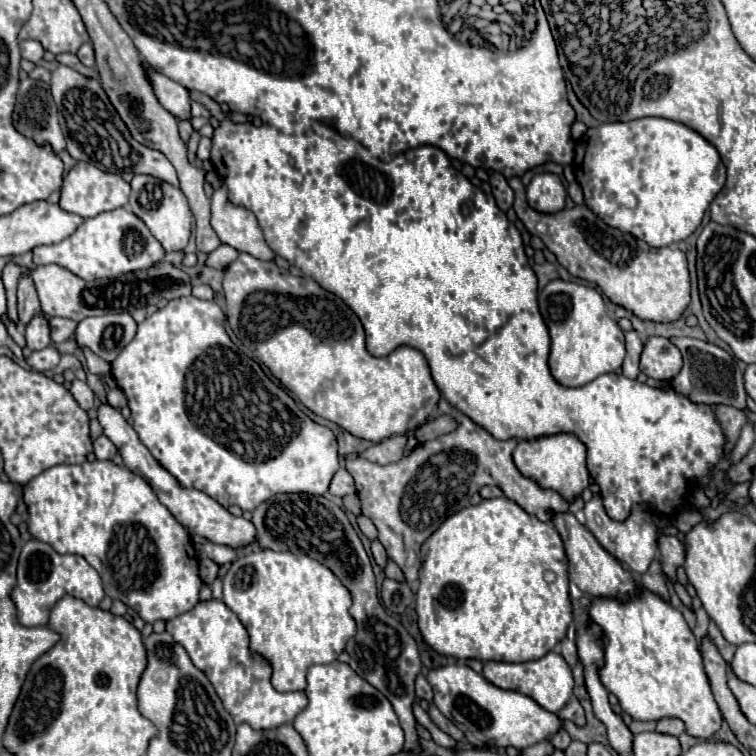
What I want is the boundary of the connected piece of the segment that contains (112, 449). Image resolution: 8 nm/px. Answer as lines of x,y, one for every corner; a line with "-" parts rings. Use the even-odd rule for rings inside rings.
106,436
96,438
92,446
94,446
94,454
98,460
110,460
116,454
116,446

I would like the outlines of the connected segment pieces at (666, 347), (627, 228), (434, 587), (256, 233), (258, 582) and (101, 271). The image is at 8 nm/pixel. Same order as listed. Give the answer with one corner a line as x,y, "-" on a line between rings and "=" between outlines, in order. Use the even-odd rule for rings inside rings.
652,336
644,344
640,370
654,380
672,380
682,368
680,350
662,336
=
666,118
610,122
586,130
582,172
578,140
574,174
584,192
584,204
596,216
656,248
686,240
700,226
712,198
726,182
718,150
696,130
=
500,496
492,500
482,500
476,506
466,506
460,512
444,520
444,524
424,542
422,546
422,568
420,568
420,586
416,592
416,614
418,628
424,642
442,656
452,656
458,660
500,660
500,662
528,662
538,660
548,654
560,640
566,638
568,626
572,622
572,602
568,596
568,558
562,546
562,538
550,522
542,522
536,516
524,512
514,500
=
224,184
212,196
212,228
224,244
230,244
238,252
252,254
260,260
274,260
274,252
266,244
256,216
232,204
=
258,550
234,560
224,576
222,600
248,630
252,650
270,660
274,670
272,684
278,692
304,690
306,670
312,664
330,664
336,660
348,638
352,638
356,632
356,624
350,616
350,592
340,584
340,580
336,580
330,568
308,556
296,556
292,552
=
118,208
112,212
102,212
94,218
86,218
72,236
58,244
36,246
32,250
32,260
34,264
58,264
82,280
96,280
152,268
152,264
164,260
164,248
134,212
128,208

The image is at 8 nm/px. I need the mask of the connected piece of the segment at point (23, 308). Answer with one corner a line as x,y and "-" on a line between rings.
24,274
18,282
18,326
26,328
30,320
40,314
40,302
32,280

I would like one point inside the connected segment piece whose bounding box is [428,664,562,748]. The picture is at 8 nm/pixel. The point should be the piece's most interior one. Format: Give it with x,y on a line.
488,715

